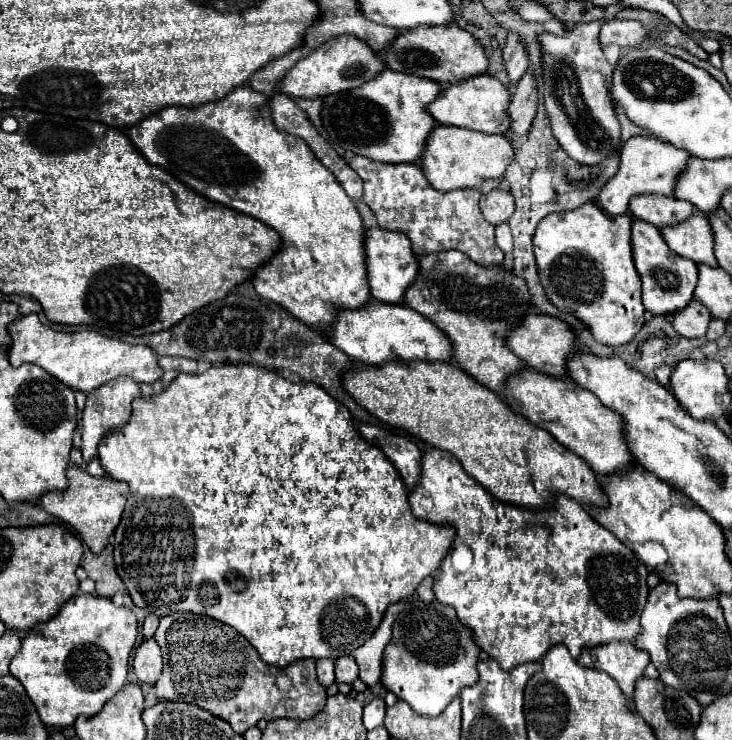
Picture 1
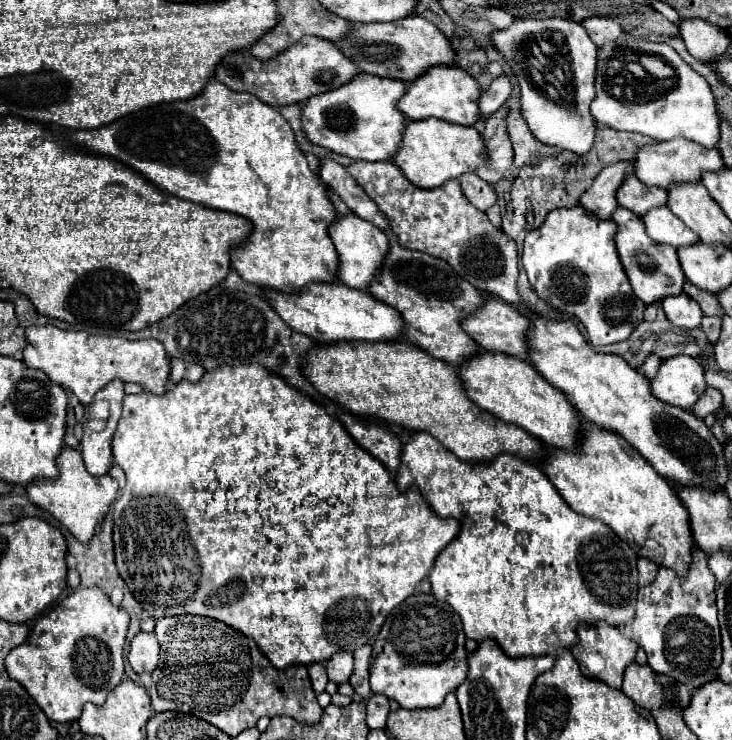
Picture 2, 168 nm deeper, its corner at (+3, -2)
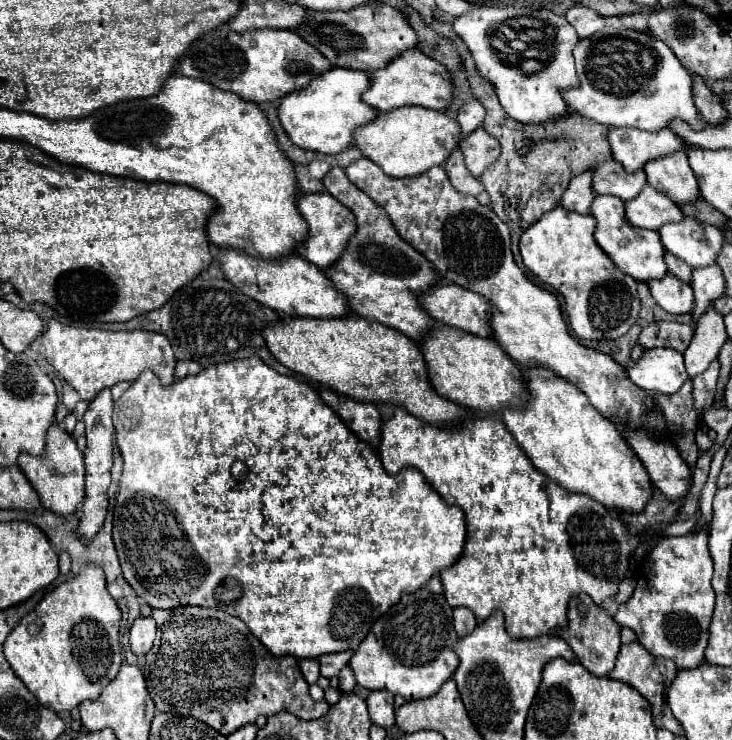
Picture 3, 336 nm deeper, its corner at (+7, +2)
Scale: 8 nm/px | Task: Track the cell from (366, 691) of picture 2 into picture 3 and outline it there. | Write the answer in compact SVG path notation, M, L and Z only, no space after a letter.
M349 667L341 669L341 673L339 673L339 687L341 687L341 691L343 693L351 693L355 689L355 685L357 685L357 679L353 677L353 671Z

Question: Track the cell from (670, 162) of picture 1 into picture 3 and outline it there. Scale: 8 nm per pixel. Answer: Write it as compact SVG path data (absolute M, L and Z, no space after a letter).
M585 171L585 173L579 173L577 177L573 177L567 191L563 193L561 205L571 209L571 211L587 215L589 205L593 203L593 197L595 197L595 193L593 193L593 173Z

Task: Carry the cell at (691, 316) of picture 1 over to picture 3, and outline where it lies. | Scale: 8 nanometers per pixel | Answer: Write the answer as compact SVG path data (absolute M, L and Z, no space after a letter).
M669 275L659 281L649 281L649 291L655 297L657 305L663 307L667 313L685 315L691 313L693 307L693 289L683 285L677 277Z

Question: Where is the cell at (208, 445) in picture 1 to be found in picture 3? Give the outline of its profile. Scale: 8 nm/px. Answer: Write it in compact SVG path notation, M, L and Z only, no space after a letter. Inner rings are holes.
M251 357L251 359L239 359L239 361L229 361L229 363L219 363L219 365L211 365L207 369L203 369L201 373L193 375L193 377L185 377L181 381L175 381L173 385L167 385L167 387L161 387L159 379L151 373L151 371L145 371L139 375L137 381L133 381L133 385L115 401L115 407L113 407L113 425L115 425L115 443L121 451L121 457L123 457L123 475L121 475L121 481L119 481L119 495L117 495L117 503L115 503L115 523L113 523L113 541L115 541L115 549L117 549L117 555L119 555L119 561L121 561L121 569L123 569L123 577L125 581L135 589L135 593L147 603L151 605L153 609L173 609L177 605L199 605L199 607L211 607L211 609L221 609L229 615L235 615L239 617L241 621L245 621L245 625L251 629L251 633L277 657L281 655L293 655L293 657L299 657L299 659L317 659L321 655L327 655L327 653L337 653L337 651L357 651L357 645L365 639L365 635L369 633L371 625L391 607L395 605L403 593L413 593L417 591L419 587L423 587L433 575L437 575L441 569L453 565L453 561L457 561L457 557L461 555L463 551L463 545L465 545L465 517L461 515L461 509L457 505L447 505L433 489L431 485L425 481L425 477L413 469L413 467L407 467L403 471L399 471L397 475L387 475L383 465L381 465L381 459L377 455L377 451L369 445L365 445L363 441L359 441L359 437L353 437L353 433L345 427L345 423L337 417L337 413L327 407L319 395L313 391L313 387L309 387L307 383L299 383L295 381L293 377L287 377L287 375L279 375L275 369L267 367L259 357ZM233 461L245 461L245 467L247 467L247 475L245 479L237 481L231 477L231 465Z

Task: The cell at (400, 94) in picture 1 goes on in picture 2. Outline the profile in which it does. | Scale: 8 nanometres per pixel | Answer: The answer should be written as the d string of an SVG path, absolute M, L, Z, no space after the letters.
M357 73L357 77L341 87L309 97L301 109L301 129L313 145L325 147L337 155L363 161L385 161L399 149L401 133L407 123L395 107L405 89L403 81Z

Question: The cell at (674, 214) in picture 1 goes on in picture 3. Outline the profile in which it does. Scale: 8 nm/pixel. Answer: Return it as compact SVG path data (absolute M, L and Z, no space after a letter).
M605 161L595 167L593 191L599 195L615 195L621 201L631 201L645 185L647 177L643 171L627 173L617 161Z

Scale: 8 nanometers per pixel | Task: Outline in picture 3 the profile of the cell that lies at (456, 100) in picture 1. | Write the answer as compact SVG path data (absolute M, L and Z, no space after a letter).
M405 51L399 57L395 57L387 67L371 73L371 87L365 91L365 101L375 107L381 113L407 107L407 105L419 105L425 109L435 111L447 111L453 103L453 79L449 77L449 71L439 61L433 61L421 51Z

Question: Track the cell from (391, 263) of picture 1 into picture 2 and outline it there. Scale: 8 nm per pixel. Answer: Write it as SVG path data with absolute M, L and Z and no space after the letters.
M337 215L329 225L327 233L339 255L339 265L337 265L339 281L343 281L347 287L367 291L369 281L373 281L373 277L377 275L377 269L381 267L381 261L385 259L385 253L389 249L385 233L381 233L381 229L377 229L375 225L357 215Z

